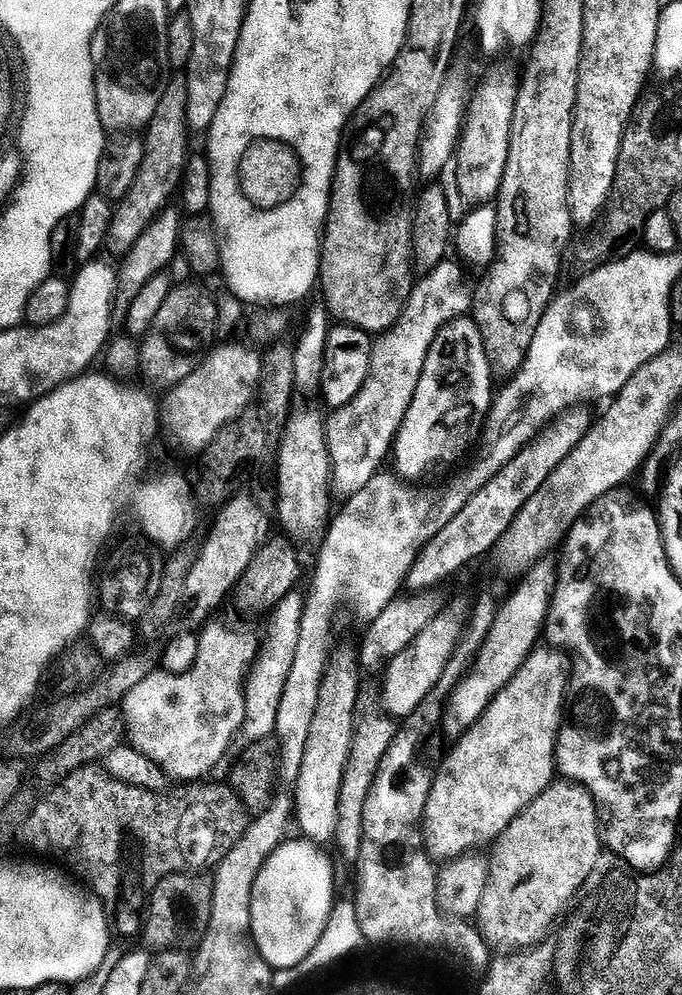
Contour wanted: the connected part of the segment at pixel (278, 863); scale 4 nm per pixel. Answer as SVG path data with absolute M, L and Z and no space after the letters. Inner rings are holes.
M307 838L285 839L270 854L254 882L250 902L252 940L269 968L294 968L317 945L330 922L336 895L336 872L319 843Z

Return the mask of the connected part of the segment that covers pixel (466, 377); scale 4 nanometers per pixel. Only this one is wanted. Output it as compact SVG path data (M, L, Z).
M464 314L464 316L458 317L457 320L455 320L455 318L449 319L447 323L444 323L439 329L437 329L435 335L431 337L430 342L432 342L432 345L430 345L429 348L426 348L426 355L422 360L423 368L421 370L421 378L417 384L417 389L414 390L413 400L409 404L408 413L405 415L404 421L402 421L398 431L395 433L394 453L396 452L396 467L394 468L395 471L408 482L413 482L412 480L418 479L419 476L426 475L435 464L444 464L447 460L454 459L455 456L458 455L468 444L468 435L472 432L471 420L478 420L478 422L483 421L488 415L494 399L494 390L492 392L492 378L490 376L490 374L493 376L494 370L490 365L488 353L484 351L484 339L480 337L478 326L476 325L475 320L472 319L471 315Z

